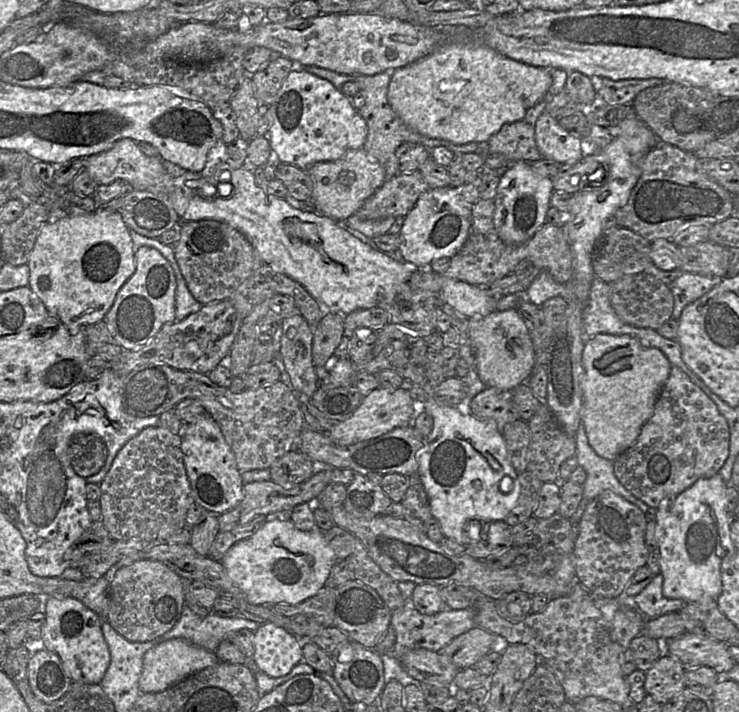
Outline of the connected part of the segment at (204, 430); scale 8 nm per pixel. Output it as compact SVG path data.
M206 413L193 423L185 425L179 436L194 503L218 515L239 505L243 499L242 473L237 467L234 453L226 442L219 424Z

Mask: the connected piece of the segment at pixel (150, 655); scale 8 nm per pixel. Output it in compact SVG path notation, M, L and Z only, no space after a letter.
M171 639L149 649L143 657L143 668L139 678L141 693L158 693L180 682L189 675L213 666L219 660L216 654L183 639Z

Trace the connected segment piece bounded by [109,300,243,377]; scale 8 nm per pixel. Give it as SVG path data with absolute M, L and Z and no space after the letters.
M229 300L202 305L201 309L182 321L165 324L140 350L125 350L110 368L120 377L126 377L136 367L147 363L164 363L177 370L208 374L230 353L236 340L242 316Z

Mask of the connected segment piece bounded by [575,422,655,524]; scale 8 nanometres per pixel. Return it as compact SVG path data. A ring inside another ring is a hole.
M582 422L576 434L575 456L578 465L585 470L587 476L582 485L583 498L592 500L603 491L611 490L636 505L645 514L647 524L649 521L655 519L655 512L650 512L650 510L647 509L651 507L635 497L617 479L614 473L613 461L600 457L592 449Z

